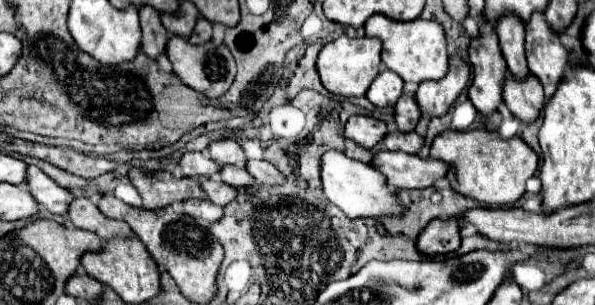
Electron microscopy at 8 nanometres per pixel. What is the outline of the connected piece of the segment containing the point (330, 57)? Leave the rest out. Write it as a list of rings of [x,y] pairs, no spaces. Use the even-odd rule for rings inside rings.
[[[341,35],[339,39],[327,43],[317,59],[319,77],[327,91],[343,97],[363,97],[373,83],[373,77],[377,77],[383,71],[381,61],[381,41],[369,39],[369,37],[347,37]]]

